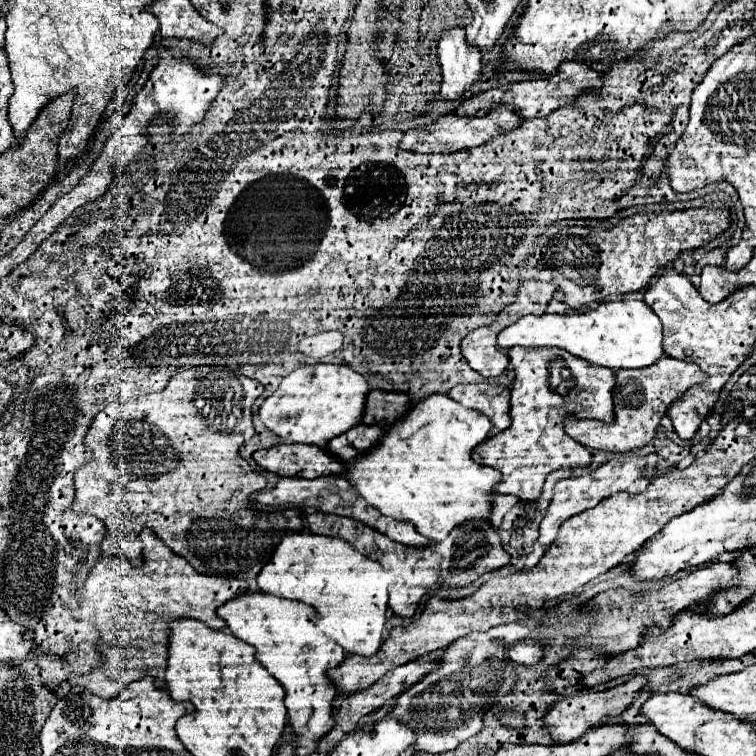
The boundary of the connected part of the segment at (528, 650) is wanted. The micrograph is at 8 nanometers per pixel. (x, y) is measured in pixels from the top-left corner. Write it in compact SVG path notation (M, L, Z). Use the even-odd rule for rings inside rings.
M515 643L509 649L509 659L523 665L533 665L543 657L543 649L537 643Z

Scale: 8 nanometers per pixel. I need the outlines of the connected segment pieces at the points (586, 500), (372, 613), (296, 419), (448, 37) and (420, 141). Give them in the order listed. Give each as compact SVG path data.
M649 453L643 457L627 457L623 463L615 463L615 459L607 461L605 465L599 465L597 469L593 469L587 475L581 477L571 477L571 479L561 479L555 485L555 495L549 503L547 515L539 525L539 541L543 547L549 547L553 543L553 539L557 537L557 529L559 525L569 519L571 515L577 515L585 509L595 507L601 499L617 493L617 491L627 491L631 495L641 493L647 489L647 485L651 483L651 479L657 475L657 453Z
M285 531L281 543L277 545L271 561L261 569L257 575L257 585L265 593L273 593L277 597L297 599L317 609L319 613L319 627L331 639L335 639L347 653L357 655L375 655L383 641L383 627L385 627L385 611L387 611L387 587L389 579L387 573L377 561L357 553L353 545L341 541L339 537L321 537L309 531Z
M315 363L293 369L259 407L263 425L279 435L285 443L311 443L325 447L333 437L345 433L361 421L365 397L369 393L363 375L347 365Z
M445 29L439 39L439 63L441 63L441 97L457 99L471 87L481 71L481 51L467 43L465 29Z
M495 107L483 117L443 115L437 121L425 125L425 127L405 131L403 139L399 141L399 149L417 151L417 153L453 153L453 151L459 151L459 149L471 149L471 147L477 147L477 145L489 141L491 137L495 137L503 131L517 127L519 121L521 121L521 117L517 117L511 107Z

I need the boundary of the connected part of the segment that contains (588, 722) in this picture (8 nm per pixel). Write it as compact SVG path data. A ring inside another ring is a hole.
M637 673L635 677L631 677L629 681L621 683L621 685L615 685L611 689L605 689L605 691L591 691L591 689L585 689L581 695L577 697L565 697L561 701L557 701L555 705L549 707L549 711L543 715L543 721L545 721L545 727L551 735L551 739L555 743L567 743L567 741L573 741L577 737L581 737L589 727L595 727L599 723L603 723L605 717L609 715L621 715L623 709L627 709L631 703L633 703L633 693L637 693L641 687L645 685L645 675Z

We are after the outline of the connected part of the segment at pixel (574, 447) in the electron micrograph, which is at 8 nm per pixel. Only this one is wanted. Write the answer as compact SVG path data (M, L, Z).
M509 349L509 367L515 371L511 387L511 427L483 441L473 451L473 461L501 471L503 479L495 493L509 493L523 501L535 501L541 495L545 477L561 467L587 467L591 453L563 431L563 417L573 411L581 417L613 421L611 391L615 373L589 365L561 349Z

